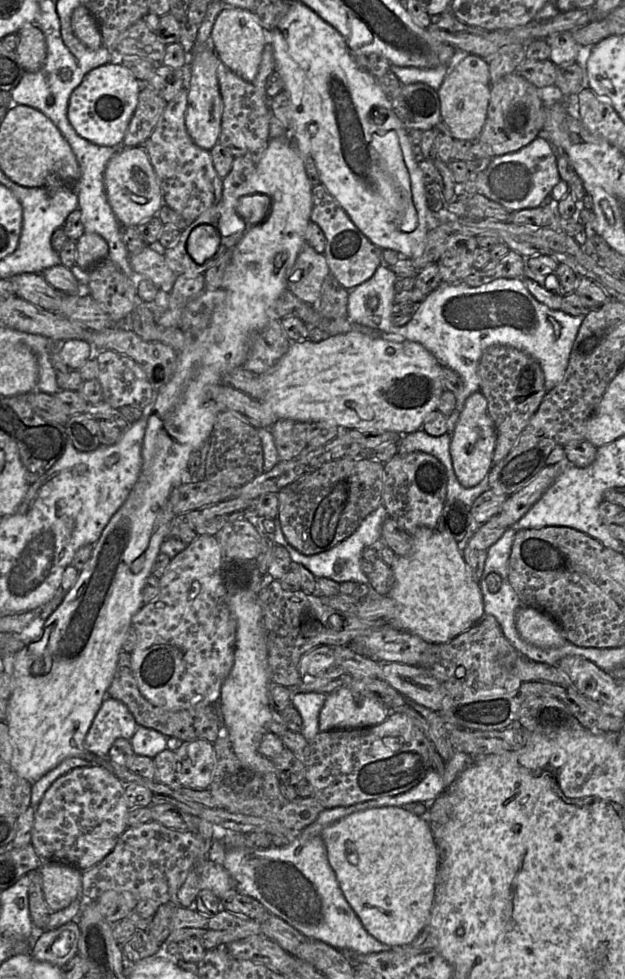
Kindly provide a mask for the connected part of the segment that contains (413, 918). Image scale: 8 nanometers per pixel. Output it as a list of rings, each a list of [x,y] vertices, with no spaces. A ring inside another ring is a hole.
[[[397,806],[366,809],[325,827],[321,837],[345,899],[366,931],[392,948],[412,943],[429,924],[434,903],[435,876],[440,865],[438,848],[426,818]]]

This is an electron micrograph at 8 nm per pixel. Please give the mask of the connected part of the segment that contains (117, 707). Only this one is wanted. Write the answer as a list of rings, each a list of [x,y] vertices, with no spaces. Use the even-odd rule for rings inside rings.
[[[106,696],[84,740],[86,752],[106,758],[114,741],[123,738],[131,741],[138,724],[121,701]]]

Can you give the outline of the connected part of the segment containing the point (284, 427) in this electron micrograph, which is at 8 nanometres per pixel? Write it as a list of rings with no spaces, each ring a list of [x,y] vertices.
[[[278,419],[269,428],[280,460],[292,460],[298,457],[307,446],[307,428],[309,423],[290,419]]]

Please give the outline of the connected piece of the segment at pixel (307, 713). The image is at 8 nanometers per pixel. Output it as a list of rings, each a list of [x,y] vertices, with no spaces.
[[[294,692],[291,704],[302,718],[302,736],[309,742],[319,731],[319,713],[329,693]]]

